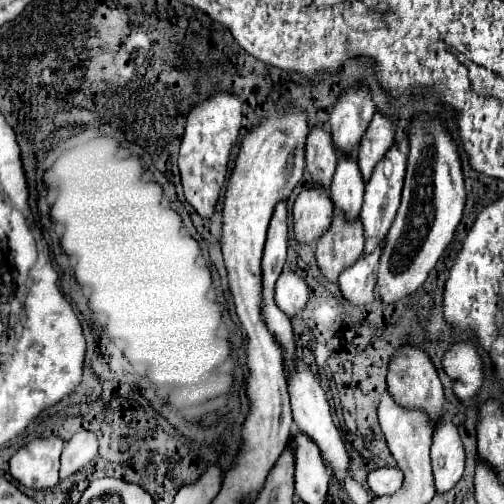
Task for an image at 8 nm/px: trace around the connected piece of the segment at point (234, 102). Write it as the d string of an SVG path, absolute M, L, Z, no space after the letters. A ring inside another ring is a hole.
M217 94L211 100L193 106L187 116L185 136L179 150L181 184L185 200L205 220L209 220L215 214L215 206L223 196L227 166L231 160L231 150L239 138L239 132L241 132L241 100L233 94Z

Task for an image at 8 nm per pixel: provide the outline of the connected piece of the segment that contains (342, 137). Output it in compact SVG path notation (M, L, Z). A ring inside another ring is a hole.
M367 88L345 90L331 112L331 138L339 154L353 154L361 142L361 134L369 128L375 114Z

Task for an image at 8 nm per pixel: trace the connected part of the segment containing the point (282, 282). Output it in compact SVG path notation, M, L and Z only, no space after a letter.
M283 270L283 274L279 276L277 284L275 284L275 302L277 306L289 316L297 316L305 310L309 300L309 288L303 282L303 278L299 278L297 274L293 274L291 270Z

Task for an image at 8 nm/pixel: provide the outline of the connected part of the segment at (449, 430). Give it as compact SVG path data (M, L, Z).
M447 414L443 416L433 434L431 464L433 464L433 480L437 494L449 492L463 474L465 466L463 444L457 434L457 428L451 424Z

